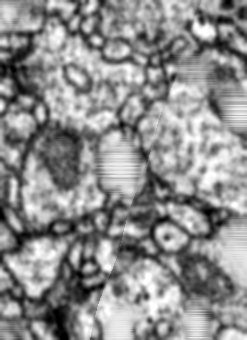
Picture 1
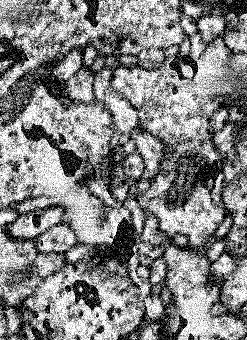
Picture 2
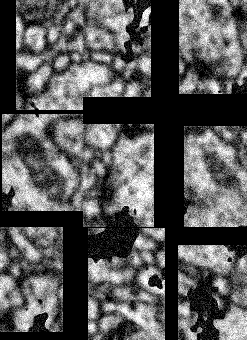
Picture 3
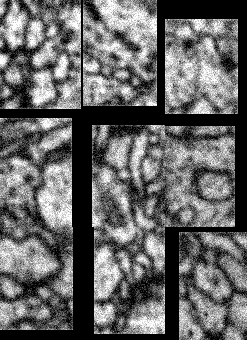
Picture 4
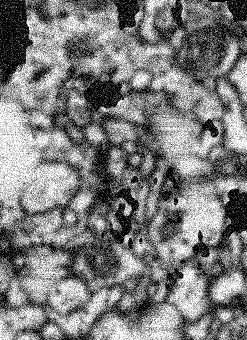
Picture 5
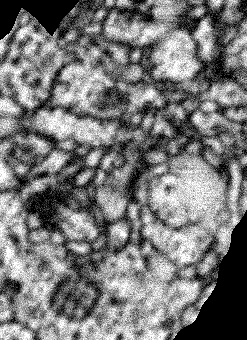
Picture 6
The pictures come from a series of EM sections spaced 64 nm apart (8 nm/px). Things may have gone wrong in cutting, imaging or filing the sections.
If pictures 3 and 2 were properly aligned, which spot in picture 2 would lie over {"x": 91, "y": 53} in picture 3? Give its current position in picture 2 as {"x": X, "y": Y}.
{"x": 123, "y": 63}

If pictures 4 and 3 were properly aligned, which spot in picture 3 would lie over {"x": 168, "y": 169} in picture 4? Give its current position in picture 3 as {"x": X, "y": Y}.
{"x": 123, "y": 178}

